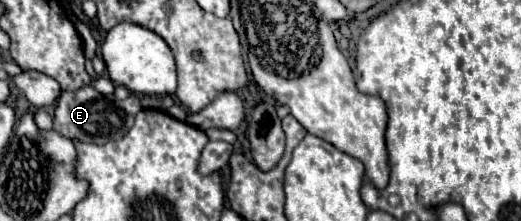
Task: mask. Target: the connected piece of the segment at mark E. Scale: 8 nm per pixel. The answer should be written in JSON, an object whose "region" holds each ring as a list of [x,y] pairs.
{"region":[[[84,86],[76,92],[62,92],[56,100],[54,110],[54,130],[66,138],[78,138],[82,142],[106,144],[110,140],[120,140],[134,124],[134,116],[142,110],[140,98],[130,94],[126,100],[116,102],[114,98],[102,96],[94,86]]]}

